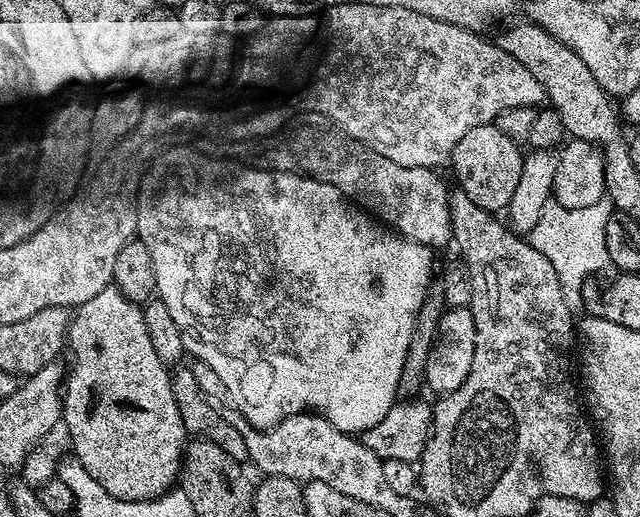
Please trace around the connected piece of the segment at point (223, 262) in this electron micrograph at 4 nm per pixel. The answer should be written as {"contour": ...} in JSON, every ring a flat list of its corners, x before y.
{"contour":[[170,151,158,164,156,163,153,164,153,167,155,167,150,179,143,178,140,183,140,190,136,200,138,204,138,229,136,235,144,245,148,245,148,254,152,256,152,269,156,269,157,298,162,299,164,305,168,305,168,313,172,313,172,321,176,321,176,325,182,334,182,340,186,346,185,354,187,356,195,355,193,358,197,362,208,365,208,369,215,371,216,377,220,377,220,381,224,381,224,389,228,389,231,399,237,404,238,411,253,427,271,429,290,415,313,413,331,422,338,430,349,433,370,431,372,425,376,425,376,421,382,420,384,413,388,413,388,409,392,409,392,405,399,398,400,373,404,369,404,357,408,357,408,341,412,337,412,329,416,325,420,305,424,305,424,297,428,293,432,280,435,278,435,252,431,248,425,247,422,243,405,239,397,231,383,225,379,220,363,213,361,210,353,209,354,211,350,211,351,204,346,196,340,193,340,189,336,189,319,179,311,179,301,173,295,173,290,169,274,169,270,170,270,172,257,171,254,167,233,167,230,163,221,163,218,159,209,159,206,155,197,155,194,151]]}

